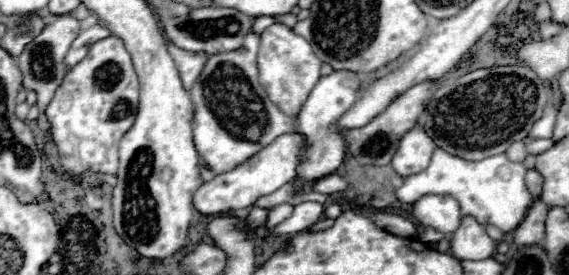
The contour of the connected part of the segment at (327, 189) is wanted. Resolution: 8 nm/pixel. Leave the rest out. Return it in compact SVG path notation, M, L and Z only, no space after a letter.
M332 173L328 177L322 177L318 183L312 185L314 191L318 193L324 193L324 195L330 195L330 193L336 193L336 191L346 191L348 189L348 181L344 181L340 175Z

